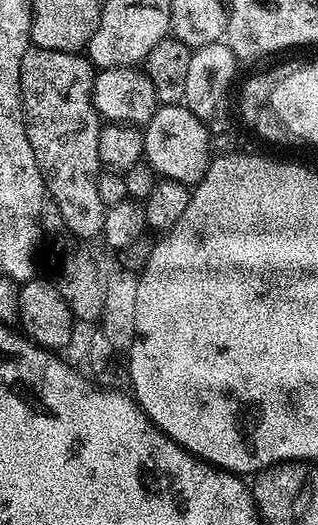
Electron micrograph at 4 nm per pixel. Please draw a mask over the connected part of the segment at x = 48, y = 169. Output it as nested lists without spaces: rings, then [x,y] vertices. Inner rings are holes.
[[[31,47],[27,49],[24,59],[20,59],[20,91],[26,114],[28,143],[32,143],[32,155],[36,155],[36,163],[42,172],[49,200],[52,205],[54,201],[63,223],[66,224],[65,232],[78,239],[101,238],[108,208],[100,199],[100,191],[96,187],[96,179],[103,164],[100,159],[102,125],[92,99],[95,72],[89,56],[81,52],[65,53]]]

